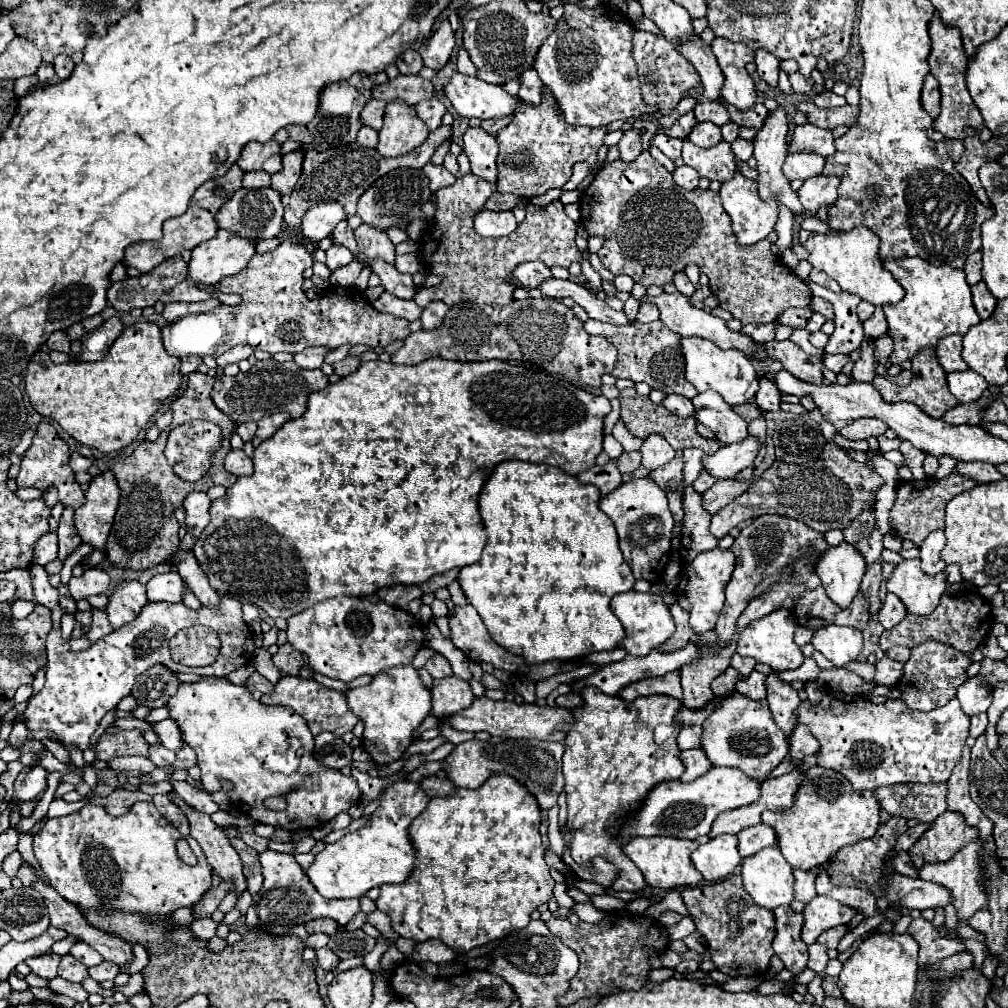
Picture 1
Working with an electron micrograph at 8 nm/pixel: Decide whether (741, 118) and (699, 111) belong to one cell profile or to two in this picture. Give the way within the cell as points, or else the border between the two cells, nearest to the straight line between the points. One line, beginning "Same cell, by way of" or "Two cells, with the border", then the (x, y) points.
Two cells, with the border (718, 101), (722, 102), (722, 104), (724, 104), (724, 106), (726, 106), (726, 108), (728, 109), (728, 114), (730, 115), (731, 121)

